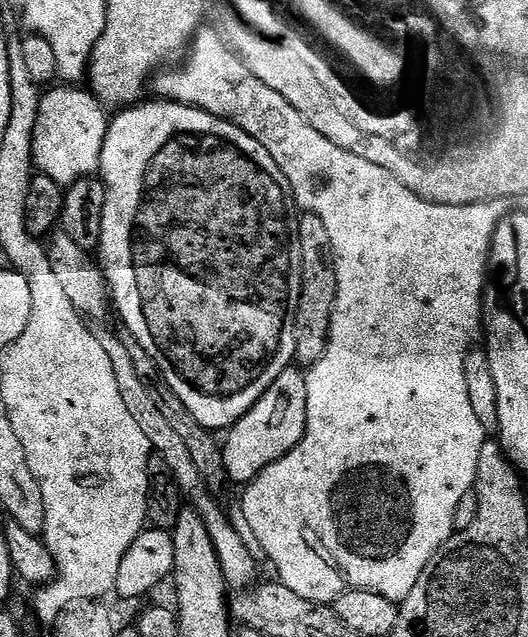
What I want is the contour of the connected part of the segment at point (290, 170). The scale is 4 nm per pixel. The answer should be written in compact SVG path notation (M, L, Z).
M201 27L190 45L190 51L187 53L187 56L188 61L186 61L181 68L176 68L173 72L168 72L169 70L161 70L155 73L154 79L150 84L151 91L156 91L157 93L155 95L159 97L159 99L167 100L174 104L185 104L191 108L200 108L203 112L214 114L218 118L222 118L226 122L230 122L234 126L246 130L246 134L258 138L258 142L262 142L262 146L266 146L266 150L270 150L270 158L274 158L274 162L278 162L282 174L286 174L288 185L292 188L292 198L295 207L299 209L301 213L309 212L318 218L322 218L322 222L326 226L326 231L330 234L332 261L336 267L336 277L338 278L336 305L332 311L332 326L330 328L330 334L328 335L326 354L322 354L322 358L318 358L318 362L312 365L311 368L307 369L306 372L306 434L304 435L302 442L298 442L298 446L294 446L294 450L290 450L290 454L286 454L286 458L282 458L278 462L266 466L266 470L262 470L262 474L258 474L258 478L254 478L251 484L243 489L244 500L242 500L242 506L246 510L246 522L250 522L250 528L254 532L254 537L257 538L260 546L264 548L270 564L273 564L273 566L280 571L280 576L278 576L279 583L286 585L290 590L294 590L294 594L306 598L307 601L314 601L316 604L329 605L335 603L338 596L344 592L348 592L349 589L352 588L370 590L374 594L382 594L382 598L386 598L387 600L403 602L410 594L410 590L414 590L414 586L418 582L422 570L426 570L430 558L434 558L434 554L437 550L454 535L454 510L458 510L458 502L462 502L462 494L473 491L476 482L478 458L480 457L480 451L482 450L482 446L486 439L486 433L482 426L482 422L478 422L478 414L474 414L474 406L470 406L470 394L466 391L466 362L464 361L464 358L473 348L477 347L479 340L476 339L478 339L479 336L481 339L482 329L486 324L484 283L487 282L488 276L490 280L492 239L496 233L496 228L500 225L500 221L504 219L500 214L500 204L497 204L495 200L482 202L481 204L467 204L466 206L442 206L441 204L435 204L434 202L426 202L422 198L418 198L418 194L406 190L406 186L402 186L402 182L398 182L398 178L394 178L394 174L382 170L382 166L374 166L374 162L365 162L363 158L358 158L358 154L350 154L346 150L342 150L342 146L334 146L334 142L330 142L330 138L322 138L322 134L318 134L318 130L314 130L314 126L310 126L310 122L306 122L306 118L302 118L302 114L298 114L298 110L294 110L294 106L290 106L290 102L286 102L286 98L282 98L282 94L278 94L278 90L270 90L270 86L266 86L266 82L258 82L258 78L254 78L254 74L250 74L248 67L236 57L235 52L229 48L228 43L222 39L219 31L217 31L215 27Z

